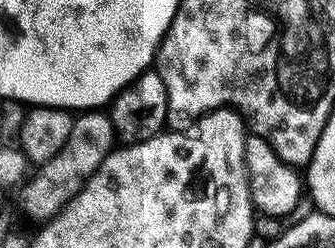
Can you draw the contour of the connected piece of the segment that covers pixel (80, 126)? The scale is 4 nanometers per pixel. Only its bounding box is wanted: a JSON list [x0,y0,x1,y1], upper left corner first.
[20,108,114,224]

